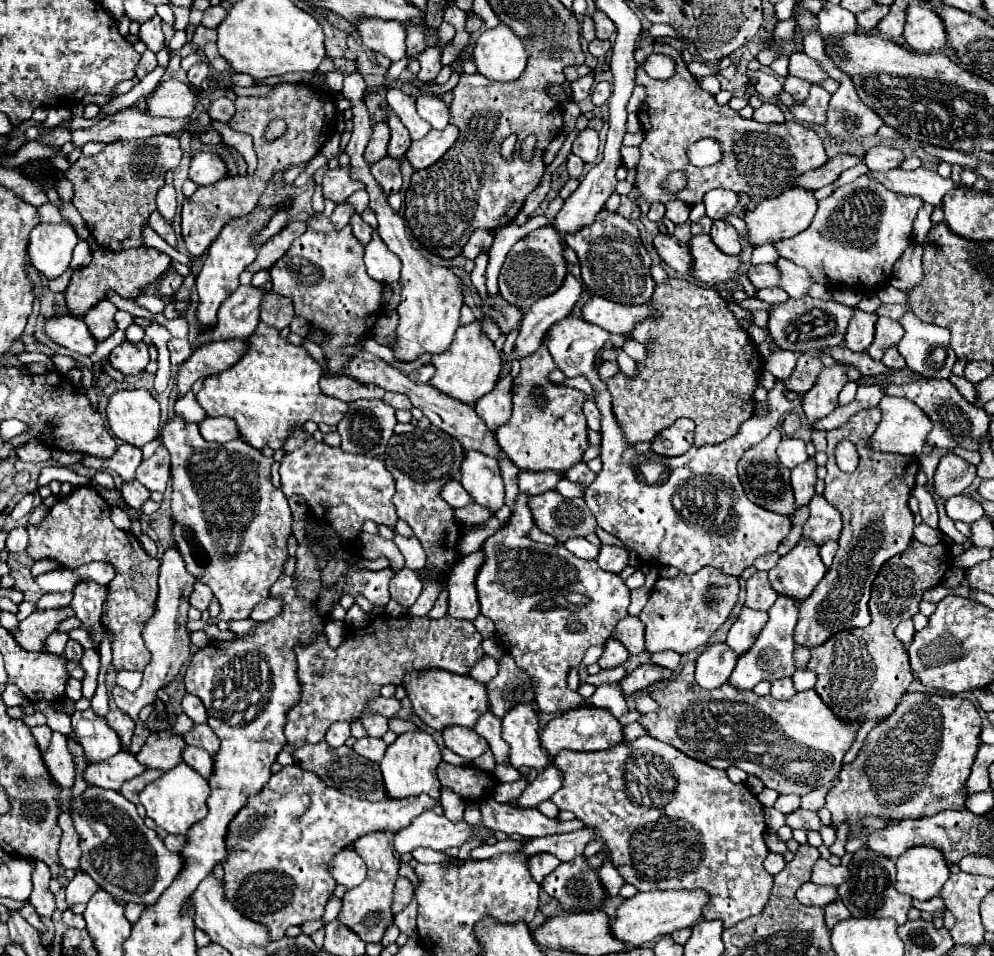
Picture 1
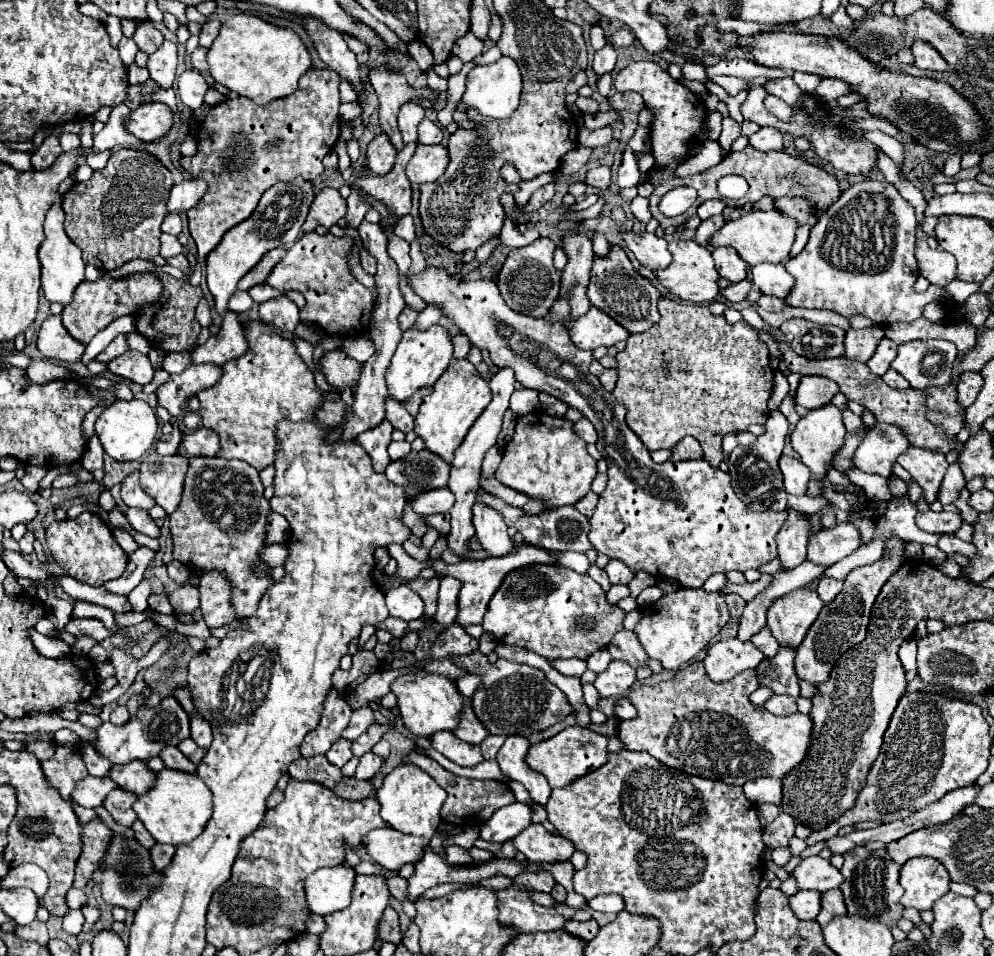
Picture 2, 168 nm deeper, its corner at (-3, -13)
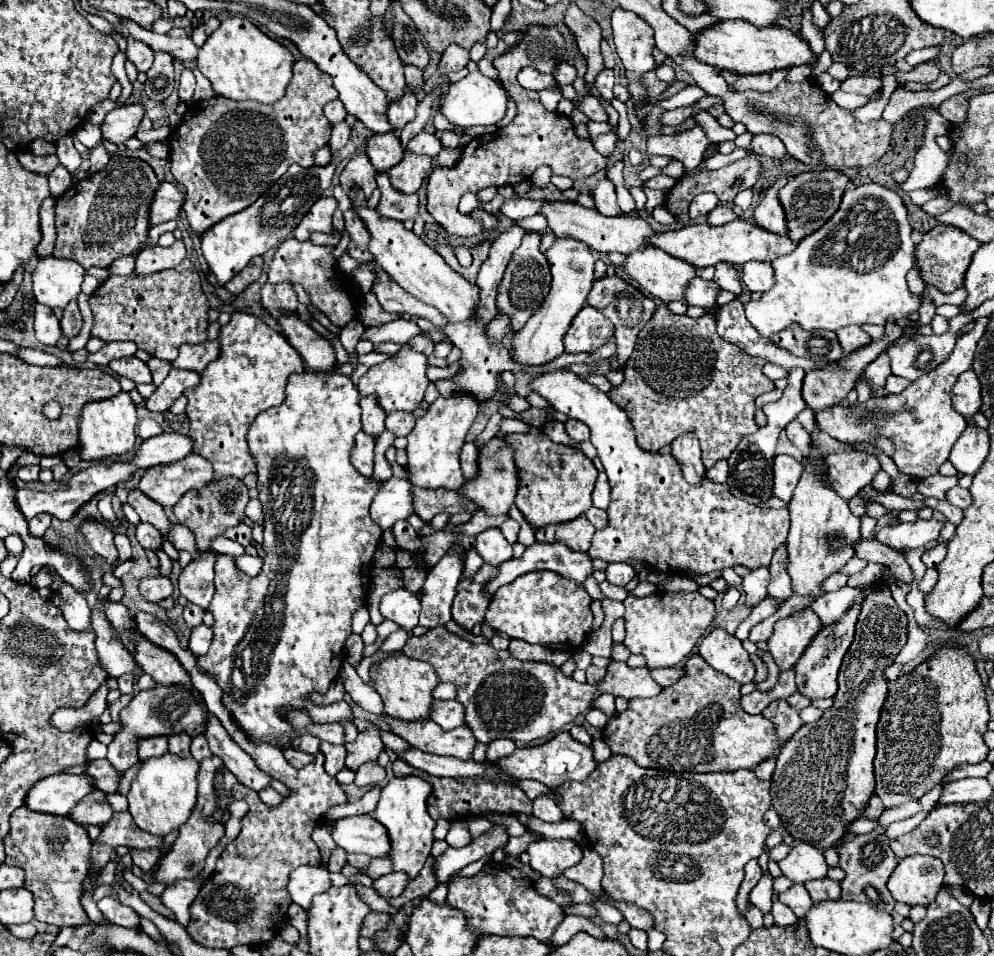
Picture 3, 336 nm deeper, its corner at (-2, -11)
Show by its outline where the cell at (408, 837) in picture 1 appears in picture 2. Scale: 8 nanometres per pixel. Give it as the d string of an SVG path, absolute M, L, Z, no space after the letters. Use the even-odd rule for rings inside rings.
M391 828L369 832L365 846L371 858L387 870L399 870L405 864L415 864L425 854L425 842L421 836L403 834Z

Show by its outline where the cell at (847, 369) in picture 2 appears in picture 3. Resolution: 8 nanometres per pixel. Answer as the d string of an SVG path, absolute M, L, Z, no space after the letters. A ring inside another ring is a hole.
M732 300L724 306L716 306L714 318L716 318L716 330L720 338L724 338L730 344L736 344L750 356L766 358L768 362L780 364L786 370L790 370L792 366L800 366L804 370L816 368L806 358L796 358L794 354L788 354L788 350L780 350L778 346L772 346L768 338L760 338L760 334L752 330L748 318L744 316L744 306L740 300Z

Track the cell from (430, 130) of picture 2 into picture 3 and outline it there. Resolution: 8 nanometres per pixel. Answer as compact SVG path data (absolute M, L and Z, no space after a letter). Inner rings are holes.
M420 132L420 134L416 134L410 142L408 142L408 146L406 146L406 152L414 152L414 154L426 154L426 156L430 156L430 158L434 158L434 156L438 156L438 152L442 150L442 144L440 144L440 140L434 136L434 134L430 134L430 132Z

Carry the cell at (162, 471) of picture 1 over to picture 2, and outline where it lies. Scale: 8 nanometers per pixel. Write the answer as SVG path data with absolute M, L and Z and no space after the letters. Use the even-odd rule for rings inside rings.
M147 454L141 462L141 488L171 514L183 492L183 478L187 472L187 458L185 456L159 456Z

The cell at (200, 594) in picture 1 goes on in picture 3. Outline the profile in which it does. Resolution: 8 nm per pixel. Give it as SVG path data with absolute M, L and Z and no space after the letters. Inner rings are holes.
M148 576L140 580L140 594L150 600L150 602L160 602L168 596L172 596L174 586L170 582L170 578L164 576Z

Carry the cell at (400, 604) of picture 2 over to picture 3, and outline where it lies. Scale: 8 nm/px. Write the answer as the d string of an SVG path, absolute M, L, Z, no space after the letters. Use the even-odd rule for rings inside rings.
M402 588L384 594L378 608L386 620L396 622L406 632L410 632L414 626L418 626L420 600L418 600L418 596L402 590Z

